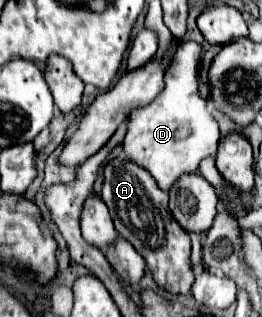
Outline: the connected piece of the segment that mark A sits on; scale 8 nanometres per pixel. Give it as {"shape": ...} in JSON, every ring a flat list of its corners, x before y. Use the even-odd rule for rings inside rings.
{"shape":[[118,157,104,167,104,187,100,197,108,205,110,217,120,237,130,241,144,257,156,285,174,295,190,293,194,283,190,265,190,235,180,229,172,217,168,209,168,193,156,185,154,177,136,163]]}

